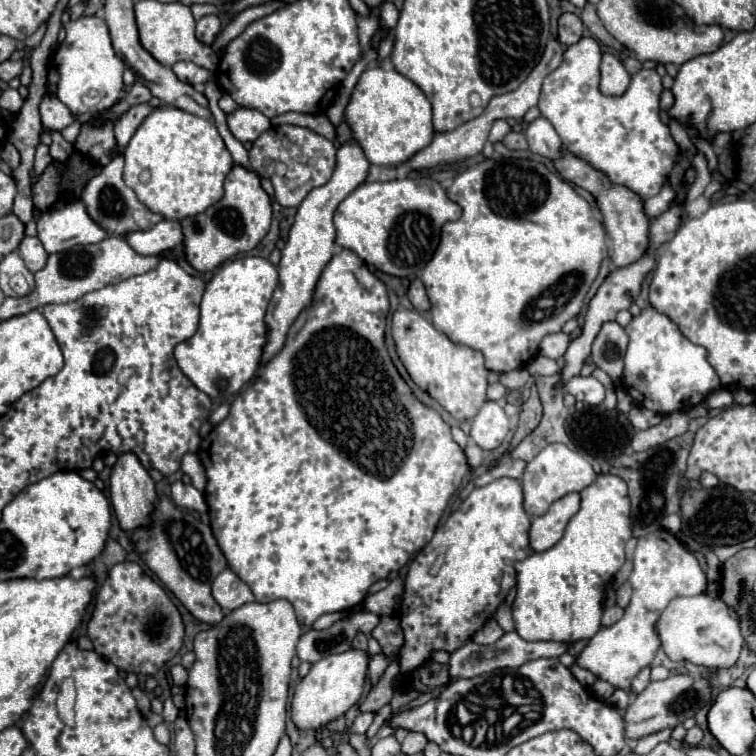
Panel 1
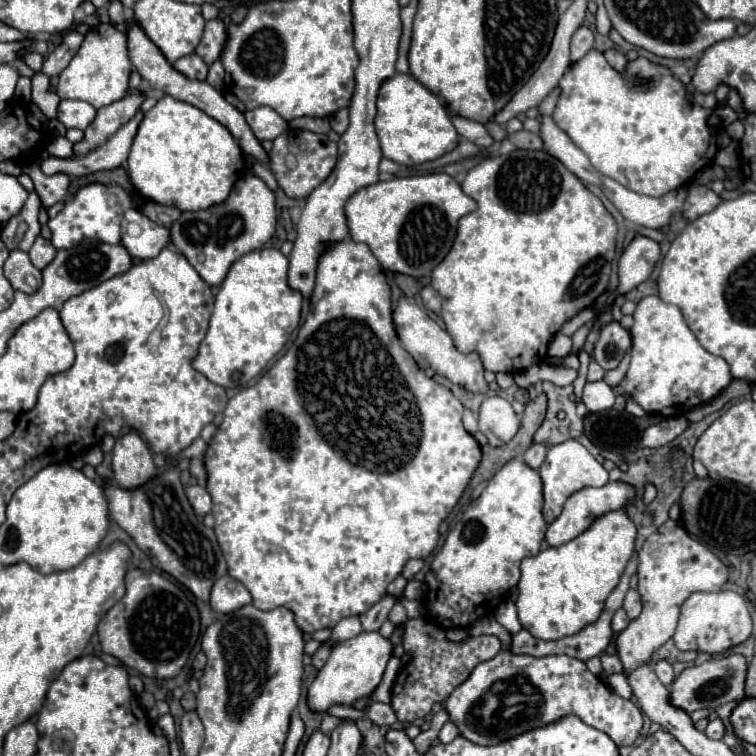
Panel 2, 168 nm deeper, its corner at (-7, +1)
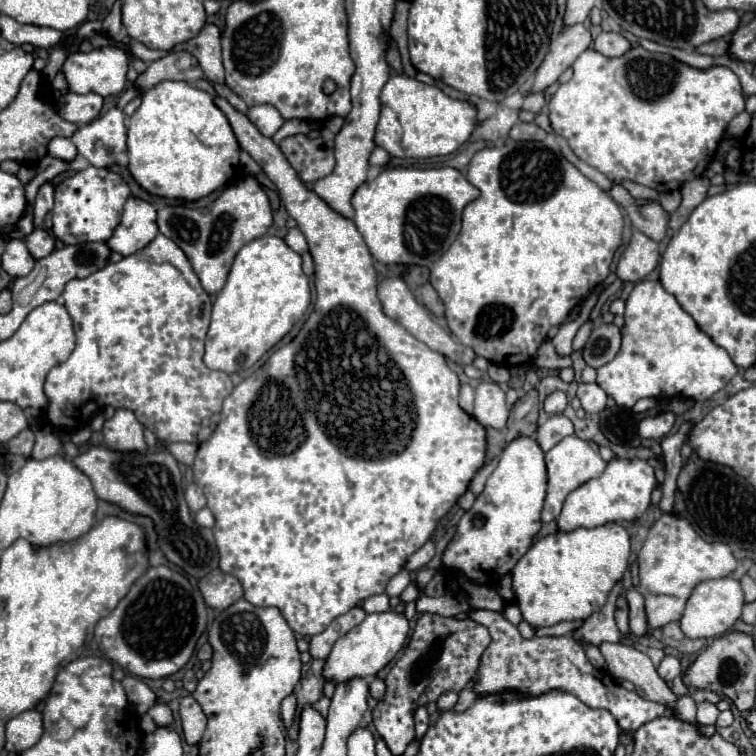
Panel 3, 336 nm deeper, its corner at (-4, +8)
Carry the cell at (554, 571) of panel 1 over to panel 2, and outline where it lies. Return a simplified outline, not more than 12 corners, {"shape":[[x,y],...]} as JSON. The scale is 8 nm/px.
{"shape":[[621,508],[525,558],[521,626],[559,640],[593,624],[635,550]]}

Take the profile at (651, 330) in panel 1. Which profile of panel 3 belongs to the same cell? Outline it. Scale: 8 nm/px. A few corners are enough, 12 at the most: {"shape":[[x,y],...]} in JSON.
{"shape":[[660,281],[626,299],[620,353],[596,383],[644,397],[708,399],[730,355]]}

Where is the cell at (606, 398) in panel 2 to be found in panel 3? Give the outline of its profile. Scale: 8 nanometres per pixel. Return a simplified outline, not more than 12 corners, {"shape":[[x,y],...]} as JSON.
{"shape":[[580,383],[578,399],[592,415],[606,407],[608,395],[596,383]]}

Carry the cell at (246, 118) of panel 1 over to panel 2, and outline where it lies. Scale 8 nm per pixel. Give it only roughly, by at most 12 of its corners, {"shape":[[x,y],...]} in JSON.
{"shape":[[267,106],[247,110],[259,140],[275,140],[287,122]]}

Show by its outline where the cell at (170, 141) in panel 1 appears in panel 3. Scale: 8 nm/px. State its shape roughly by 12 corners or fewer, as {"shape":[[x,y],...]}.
{"shape":[[162,81],[128,121],[128,169],[196,201],[240,173],[214,97]]}

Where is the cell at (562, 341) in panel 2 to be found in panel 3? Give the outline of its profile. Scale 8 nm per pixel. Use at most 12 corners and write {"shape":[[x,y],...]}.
{"shape":[[592,303],[574,321],[562,323],[550,339],[560,357],[572,353],[572,339],[588,319]]}

